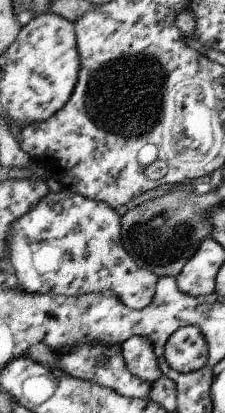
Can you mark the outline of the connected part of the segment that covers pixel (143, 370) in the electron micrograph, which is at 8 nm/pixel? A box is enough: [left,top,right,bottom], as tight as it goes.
[121,337,163,384]

